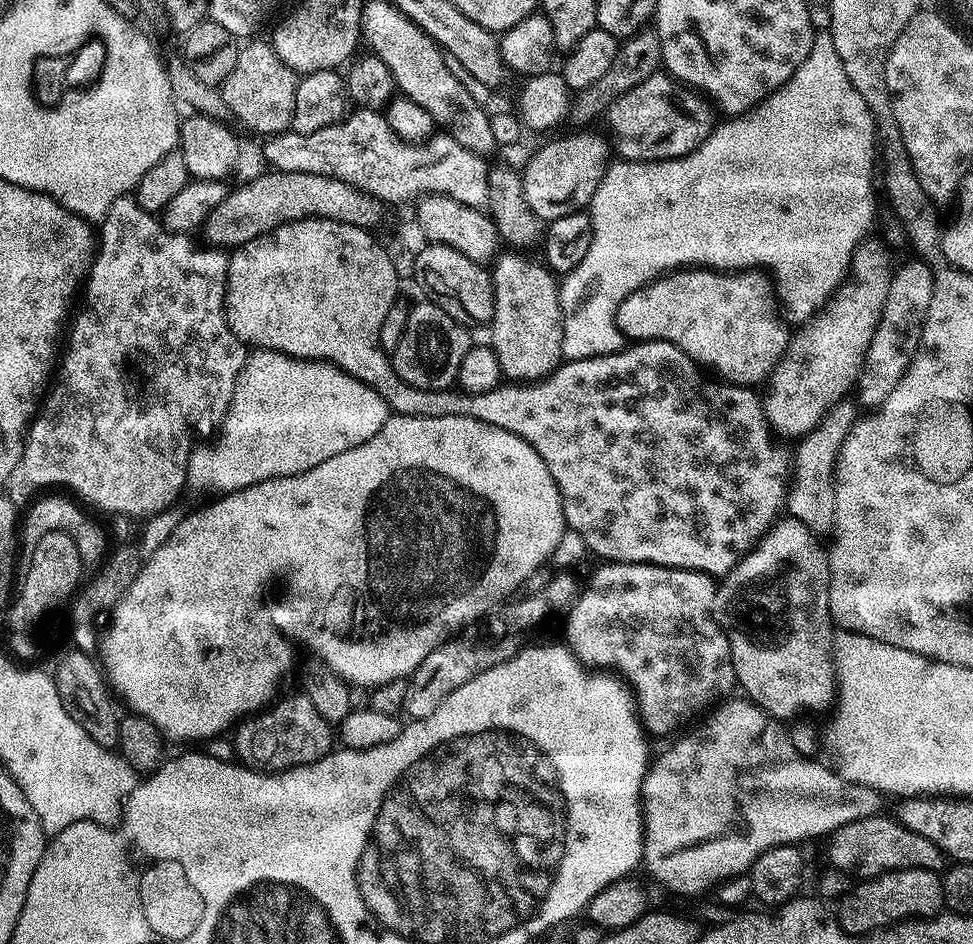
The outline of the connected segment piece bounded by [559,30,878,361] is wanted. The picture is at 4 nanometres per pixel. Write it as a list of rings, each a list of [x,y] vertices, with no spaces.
[[[820,30],[813,35],[812,49],[810,54],[806,58],[806,62],[802,62],[802,66],[798,66],[798,70],[794,70],[794,74],[788,79],[777,92],[772,92],[762,103],[757,104],[751,112],[738,116],[735,118],[728,118],[723,121],[725,124],[717,123],[712,129],[712,133],[702,141],[696,149],[690,154],[685,156],[679,156],[673,160],[649,160],[647,162],[641,162],[638,160],[621,160],[617,159],[615,162],[609,163],[607,170],[604,172],[602,182],[598,182],[598,190],[594,190],[594,198],[592,203],[588,205],[586,212],[591,217],[591,238],[589,249],[582,258],[582,262],[578,263],[578,266],[569,272],[568,275],[563,277],[562,283],[559,285],[560,290],[560,309],[564,315],[564,337],[562,338],[562,350],[564,351],[563,359],[565,361],[570,360],[585,360],[591,356],[605,356],[611,352],[619,352],[621,348],[625,347],[626,337],[620,328],[616,324],[616,315],[618,310],[622,306],[622,302],[630,294],[634,294],[640,288],[646,284],[651,284],[654,280],[659,280],[661,276],[679,269],[681,266],[703,266],[708,270],[756,270],[761,266],[760,264],[766,264],[768,267],[773,268],[776,271],[774,275],[774,287],[778,295],[778,300],[781,305],[786,309],[788,307],[787,315],[793,316],[796,322],[803,322],[808,319],[809,316],[820,311],[828,302],[829,296],[840,287],[842,281],[845,279],[846,273],[849,271],[852,262],[852,253],[855,252],[857,246],[869,235],[868,232],[872,228],[872,219],[876,216],[876,196],[872,193],[872,171],[878,168],[878,153],[876,144],[876,126],[874,118],[871,116],[870,110],[867,109],[866,102],[862,100],[862,95],[855,92],[854,86],[851,85],[850,78],[846,76],[846,69],[843,66],[842,58],[838,56],[838,51],[835,50],[834,38],[831,36],[828,30]]]

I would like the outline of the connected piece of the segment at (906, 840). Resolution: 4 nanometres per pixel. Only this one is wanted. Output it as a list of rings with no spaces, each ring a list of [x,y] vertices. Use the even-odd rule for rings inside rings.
[[[877,814],[851,820],[838,831],[831,833],[826,840],[828,843],[827,863],[857,881],[880,876],[883,872],[897,872],[907,868],[939,873],[945,867],[944,853],[938,850],[938,846],[934,846],[934,842],[930,842],[930,838],[922,838],[922,834],[914,834],[906,830],[899,821],[895,819],[892,821],[884,815]]]

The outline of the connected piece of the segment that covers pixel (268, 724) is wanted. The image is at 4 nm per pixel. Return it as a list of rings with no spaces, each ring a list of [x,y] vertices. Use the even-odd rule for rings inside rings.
[[[306,694],[290,696],[280,702],[278,700],[275,706],[245,719],[235,732],[234,752],[239,763],[257,772],[279,774],[287,772],[289,768],[313,764],[334,748],[333,725],[328,724],[318,710],[314,710]]]

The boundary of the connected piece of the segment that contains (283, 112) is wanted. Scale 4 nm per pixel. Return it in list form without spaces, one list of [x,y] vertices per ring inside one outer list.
[[[249,39],[239,49],[237,62],[219,91],[237,121],[240,119],[252,132],[261,132],[262,137],[271,138],[291,129],[298,73],[278,58],[271,43],[256,39]]]

